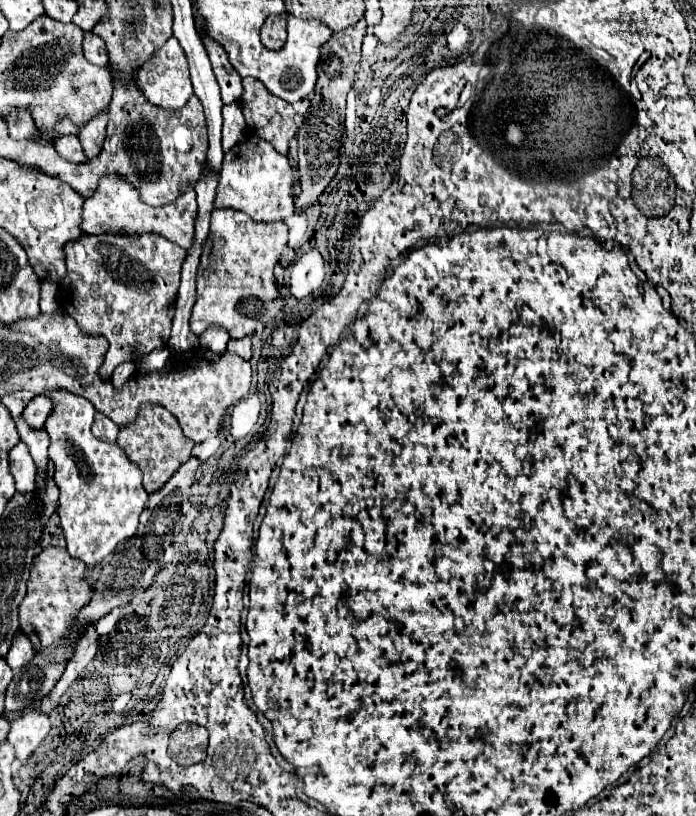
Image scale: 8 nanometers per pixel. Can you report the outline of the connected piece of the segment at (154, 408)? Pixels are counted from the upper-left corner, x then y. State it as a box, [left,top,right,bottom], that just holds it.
[118,403,194,493]

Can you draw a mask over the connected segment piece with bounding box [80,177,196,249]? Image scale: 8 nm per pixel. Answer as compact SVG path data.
M104 177L100 179L98 191L84 201L80 229L82 233L90 233L90 235L100 235L100 233L142 235L152 231L164 235L168 241L184 249L190 249L194 237L194 221L196 221L196 193L192 187L166 207L148 207L146 203L140 201L140 193L130 183L126 183L120 177Z

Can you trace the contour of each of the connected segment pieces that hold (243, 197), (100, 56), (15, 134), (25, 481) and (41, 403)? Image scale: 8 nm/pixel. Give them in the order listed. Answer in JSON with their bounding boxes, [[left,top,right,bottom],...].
[[216,137,294,221],[82,33,108,67],[4,111,36,139],[10,441,36,493],[22,395,54,429]]

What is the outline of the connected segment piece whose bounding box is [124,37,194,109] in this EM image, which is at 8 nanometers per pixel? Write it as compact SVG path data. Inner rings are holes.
M170 37L138 71L134 71L130 77L124 77L124 81L132 81L152 105L162 109L180 109L184 107L184 103L188 103L188 99L194 93L190 83L188 61L176 37Z

